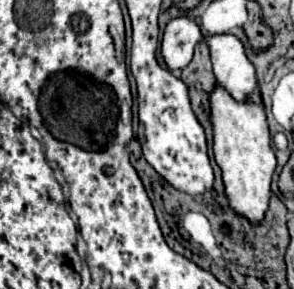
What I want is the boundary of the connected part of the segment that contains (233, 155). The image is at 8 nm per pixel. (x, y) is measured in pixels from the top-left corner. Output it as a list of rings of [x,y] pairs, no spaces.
[[[222,85],[210,91],[210,123],[214,131],[214,159],[222,169],[224,193],[236,215],[258,225],[264,221],[270,199],[270,181],[276,169],[276,155],[270,145],[268,121],[262,101],[252,95],[246,101],[236,101]]]

